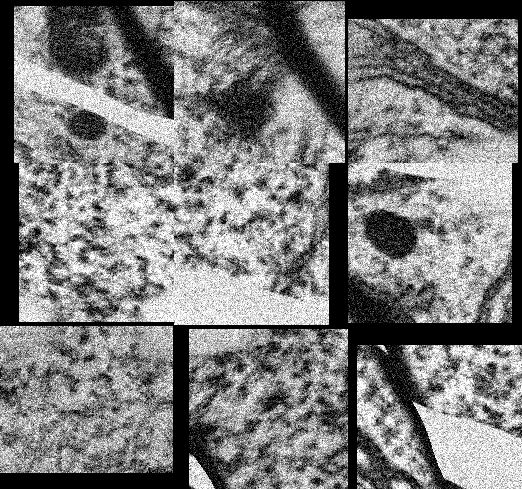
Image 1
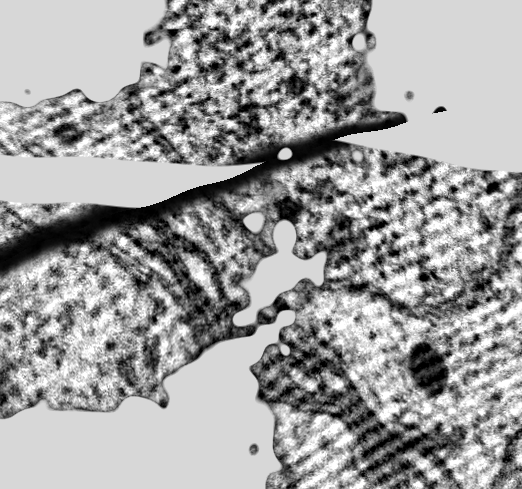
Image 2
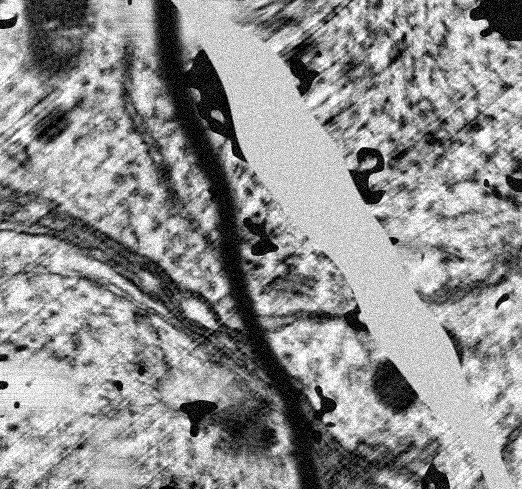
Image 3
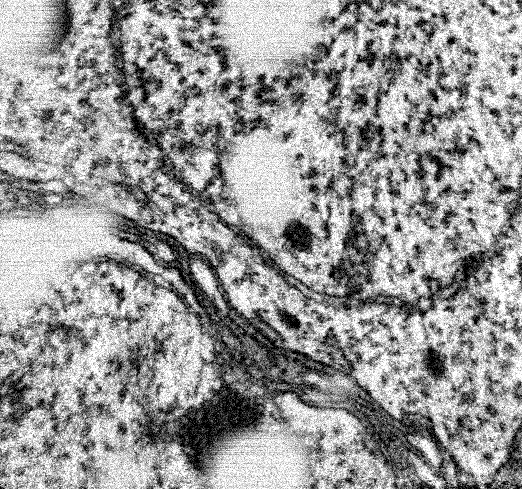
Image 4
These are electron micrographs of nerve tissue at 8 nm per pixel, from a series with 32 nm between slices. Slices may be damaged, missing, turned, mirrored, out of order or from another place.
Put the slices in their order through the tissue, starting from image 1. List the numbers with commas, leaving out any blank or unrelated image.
1, 3, 2, 4

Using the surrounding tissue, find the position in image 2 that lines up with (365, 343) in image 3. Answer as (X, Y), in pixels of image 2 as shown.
(400, 322)

